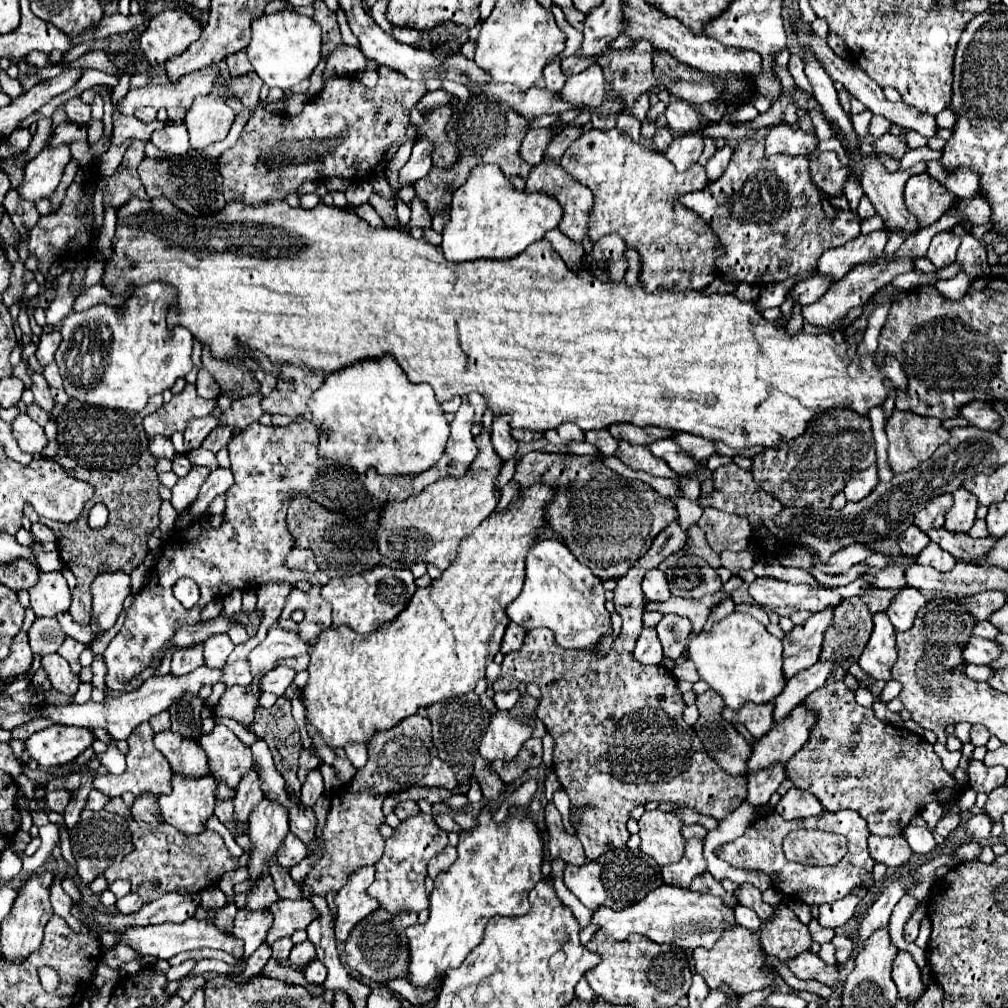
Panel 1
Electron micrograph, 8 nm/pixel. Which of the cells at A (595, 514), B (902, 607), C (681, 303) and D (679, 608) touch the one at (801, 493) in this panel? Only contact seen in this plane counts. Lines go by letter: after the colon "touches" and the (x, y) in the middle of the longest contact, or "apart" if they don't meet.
A: apart
B: apart
C: touches (815, 421)
D: apart

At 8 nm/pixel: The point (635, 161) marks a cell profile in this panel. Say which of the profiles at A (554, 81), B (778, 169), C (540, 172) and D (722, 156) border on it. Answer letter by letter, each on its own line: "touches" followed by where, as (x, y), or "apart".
A: apart
B: touches (703, 223)
C: touches (586, 186)
D: touches (706, 174)

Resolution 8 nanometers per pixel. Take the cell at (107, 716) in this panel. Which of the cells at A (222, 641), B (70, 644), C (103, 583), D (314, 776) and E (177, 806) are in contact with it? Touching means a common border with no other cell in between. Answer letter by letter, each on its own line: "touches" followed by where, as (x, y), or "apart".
A: touches (211, 668)
B: apart
C: apart
D: apart
E: apart

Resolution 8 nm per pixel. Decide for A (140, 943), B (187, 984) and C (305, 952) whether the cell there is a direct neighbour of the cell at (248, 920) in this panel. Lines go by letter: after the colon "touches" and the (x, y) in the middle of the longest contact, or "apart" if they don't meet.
A: touches (243, 943)
B: apart
C: apart

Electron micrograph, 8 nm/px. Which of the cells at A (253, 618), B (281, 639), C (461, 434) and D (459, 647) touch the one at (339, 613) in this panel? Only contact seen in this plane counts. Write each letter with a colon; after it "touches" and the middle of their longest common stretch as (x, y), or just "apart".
A: apart
B: apart
C: touches (329, 603)
D: touches (380, 625)

